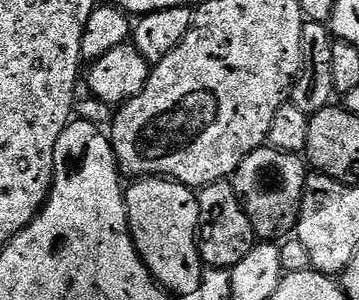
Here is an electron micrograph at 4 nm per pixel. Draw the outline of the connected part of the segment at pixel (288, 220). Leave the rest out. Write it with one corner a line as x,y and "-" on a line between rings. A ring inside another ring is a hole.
270,146
253,150
237,166
235,175
230,177
231,185
260,241
279,242
296,231
308,175
302,155

